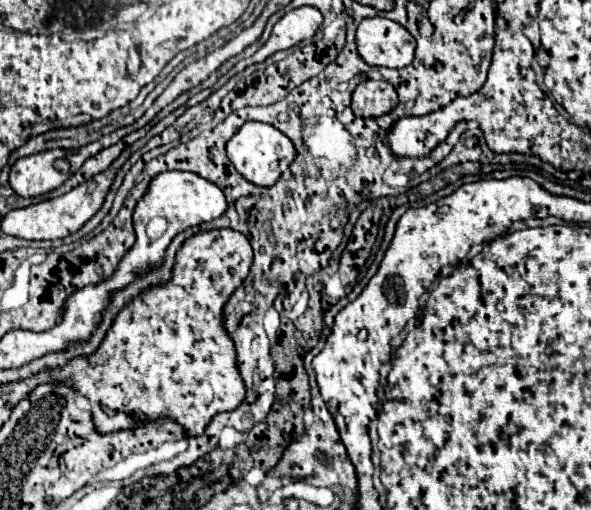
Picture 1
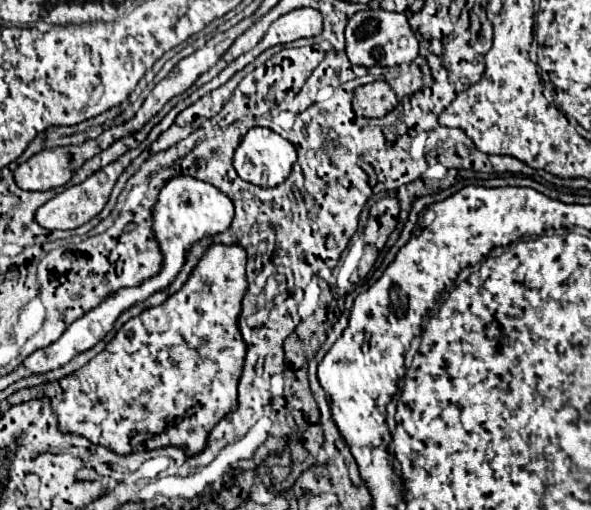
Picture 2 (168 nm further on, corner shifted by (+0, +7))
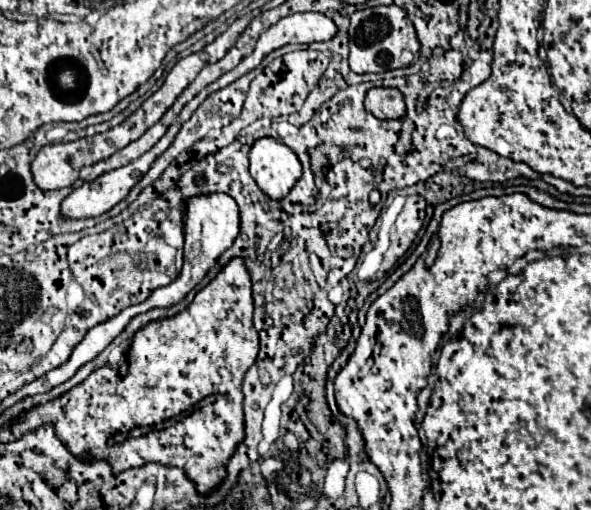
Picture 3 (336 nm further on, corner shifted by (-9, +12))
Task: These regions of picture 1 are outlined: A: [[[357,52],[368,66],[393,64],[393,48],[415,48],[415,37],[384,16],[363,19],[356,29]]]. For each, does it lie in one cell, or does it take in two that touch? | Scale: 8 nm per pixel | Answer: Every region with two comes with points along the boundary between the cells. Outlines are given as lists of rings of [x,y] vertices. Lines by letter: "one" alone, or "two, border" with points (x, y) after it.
A: one

